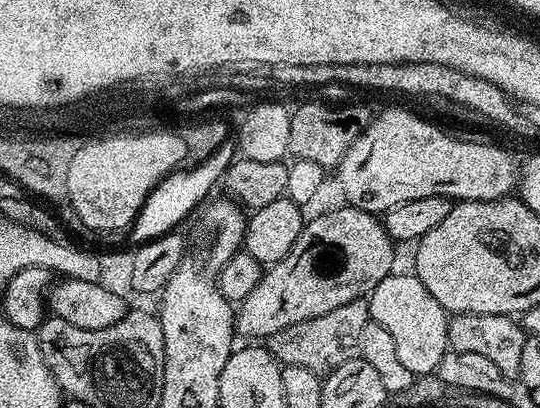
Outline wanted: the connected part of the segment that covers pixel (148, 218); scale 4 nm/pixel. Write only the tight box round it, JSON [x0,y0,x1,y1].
[129,141,237,243]

